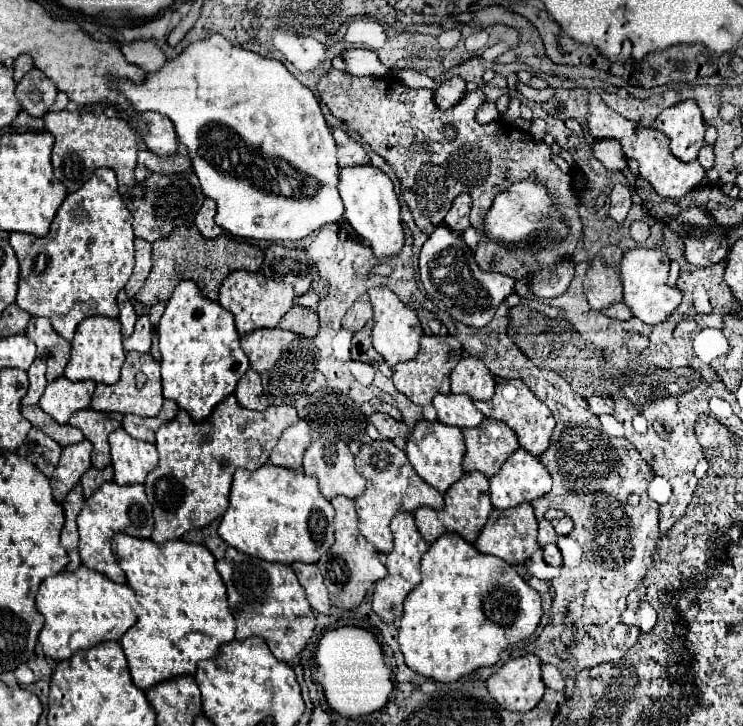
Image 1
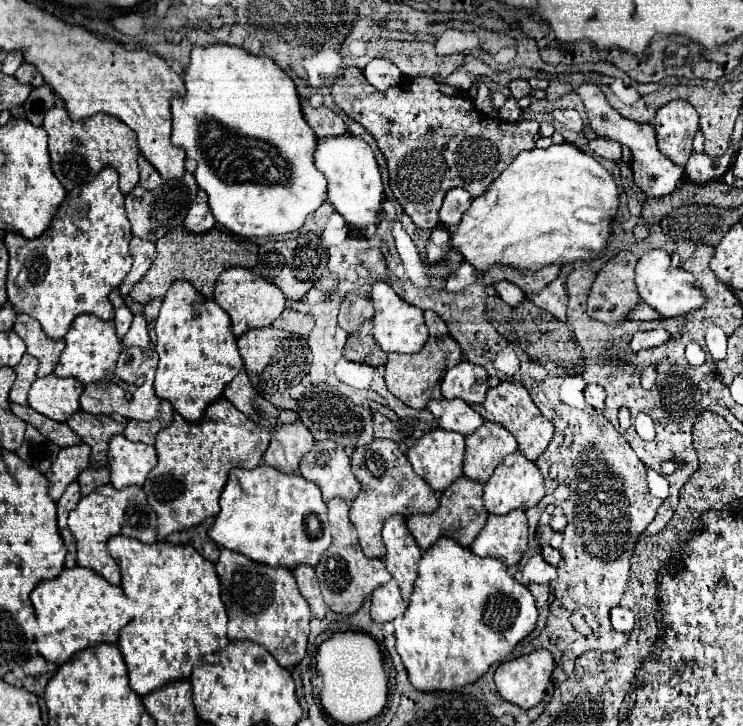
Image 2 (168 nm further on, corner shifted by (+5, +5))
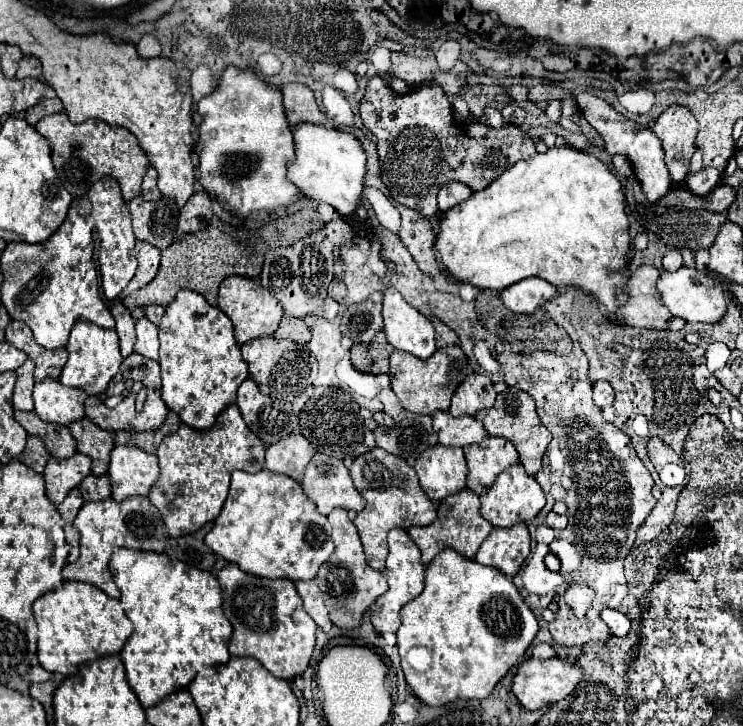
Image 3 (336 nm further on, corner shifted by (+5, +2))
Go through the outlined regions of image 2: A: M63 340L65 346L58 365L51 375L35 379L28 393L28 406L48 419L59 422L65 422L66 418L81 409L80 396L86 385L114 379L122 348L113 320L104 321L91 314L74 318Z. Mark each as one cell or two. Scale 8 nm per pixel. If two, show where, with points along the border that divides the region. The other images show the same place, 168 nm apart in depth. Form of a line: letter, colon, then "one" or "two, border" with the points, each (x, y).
A: two, border (53, 371), (57, 376), (74, 376), (85, 385)

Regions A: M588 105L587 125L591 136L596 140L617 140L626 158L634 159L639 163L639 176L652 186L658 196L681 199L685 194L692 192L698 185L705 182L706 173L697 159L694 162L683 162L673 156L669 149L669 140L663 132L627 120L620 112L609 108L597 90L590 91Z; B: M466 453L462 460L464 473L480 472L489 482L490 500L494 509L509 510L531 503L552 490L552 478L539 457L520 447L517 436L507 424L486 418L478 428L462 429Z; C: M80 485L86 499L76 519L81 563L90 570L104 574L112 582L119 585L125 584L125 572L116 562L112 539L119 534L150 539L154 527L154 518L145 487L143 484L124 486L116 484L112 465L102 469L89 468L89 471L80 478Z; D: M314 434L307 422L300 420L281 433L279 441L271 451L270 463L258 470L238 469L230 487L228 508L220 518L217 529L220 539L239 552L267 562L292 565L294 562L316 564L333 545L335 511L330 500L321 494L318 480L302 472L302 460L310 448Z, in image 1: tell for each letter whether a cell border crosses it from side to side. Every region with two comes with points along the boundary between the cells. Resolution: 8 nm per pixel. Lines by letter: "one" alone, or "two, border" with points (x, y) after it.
A: one
B: two, border (519, 448), (503, 463), (488, 478)
C: two, border (113, 481), (104, 482), (89, 497), (85, 498)
D: two, border (270, 463), (286, 467), (301, 472)

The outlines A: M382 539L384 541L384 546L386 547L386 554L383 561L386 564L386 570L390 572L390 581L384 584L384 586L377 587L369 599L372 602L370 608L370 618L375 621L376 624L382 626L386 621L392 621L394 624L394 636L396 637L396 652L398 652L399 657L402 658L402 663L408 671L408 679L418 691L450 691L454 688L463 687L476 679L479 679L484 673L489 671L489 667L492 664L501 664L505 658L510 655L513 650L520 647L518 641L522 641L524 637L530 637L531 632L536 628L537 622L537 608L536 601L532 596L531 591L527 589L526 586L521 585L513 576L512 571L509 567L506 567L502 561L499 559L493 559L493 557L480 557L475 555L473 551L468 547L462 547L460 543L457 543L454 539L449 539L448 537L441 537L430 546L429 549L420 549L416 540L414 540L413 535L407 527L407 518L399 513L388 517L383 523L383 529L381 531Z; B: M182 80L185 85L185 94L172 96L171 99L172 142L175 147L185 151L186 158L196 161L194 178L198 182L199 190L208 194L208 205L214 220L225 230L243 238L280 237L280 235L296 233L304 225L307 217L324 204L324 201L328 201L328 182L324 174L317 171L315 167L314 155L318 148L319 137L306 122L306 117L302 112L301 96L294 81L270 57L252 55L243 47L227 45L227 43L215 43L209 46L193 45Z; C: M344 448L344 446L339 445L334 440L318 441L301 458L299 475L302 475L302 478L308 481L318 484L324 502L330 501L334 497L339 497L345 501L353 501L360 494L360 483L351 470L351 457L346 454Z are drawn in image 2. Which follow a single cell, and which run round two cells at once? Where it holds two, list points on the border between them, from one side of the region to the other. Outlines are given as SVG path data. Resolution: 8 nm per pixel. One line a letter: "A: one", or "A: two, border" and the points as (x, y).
A: two, border (423, 550), (416, 566), (416, 578), (407, 607), (399, 617), (391, 620)
B: one
C: one

